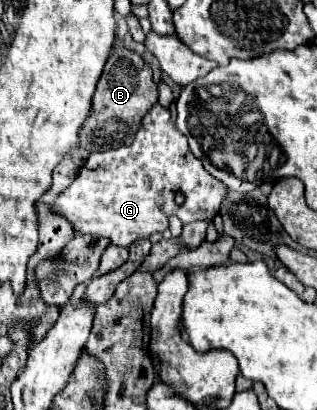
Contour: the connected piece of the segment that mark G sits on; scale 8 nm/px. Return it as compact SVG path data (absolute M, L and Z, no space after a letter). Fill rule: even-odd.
M154 105L132 145L92 153L74 183L56 199L54 209L66 215L76 231L108 237L114 245L128 247L154 231L166 231L170 215L176 215L182 223L214 219L224 193L226 187L190 153L186 137L170 121L170 111ZM176 193L184 195L182 205L174 203Z

